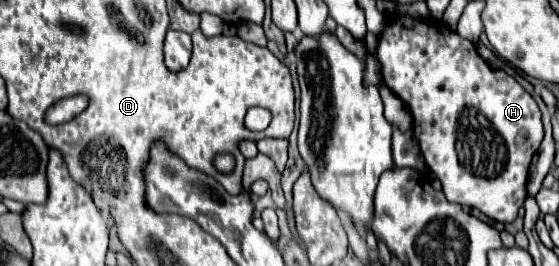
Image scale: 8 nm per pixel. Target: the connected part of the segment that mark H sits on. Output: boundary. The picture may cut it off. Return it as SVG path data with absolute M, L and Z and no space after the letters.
M397 17L397 21L387 23L381 33L377 57L381 59L381 67L385 67L385 83L389 83L389 89L411 109L413 131L423 157L439 177L445 197L453 203L479 209L497 223L513 223L527 197L531 159L543 139L541 111L533 97L511 75L501 69L491 69L471 41L461 39L441 21Z

